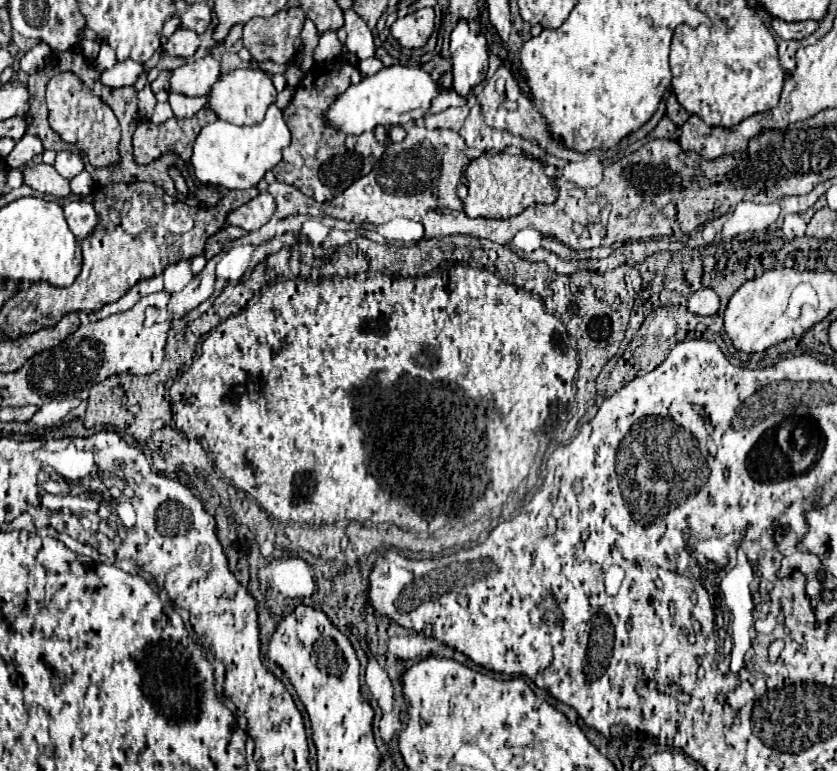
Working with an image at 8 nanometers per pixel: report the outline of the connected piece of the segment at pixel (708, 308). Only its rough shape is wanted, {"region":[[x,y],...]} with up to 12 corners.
{"region":[[712,288],[696,290],[688,310],[698,316],[712,316],[720,298]]}

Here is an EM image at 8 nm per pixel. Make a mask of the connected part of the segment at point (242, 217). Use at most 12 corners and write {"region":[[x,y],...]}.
{"region":[[268,192],[230,212],[226,224],[258,230],[272,218]]}

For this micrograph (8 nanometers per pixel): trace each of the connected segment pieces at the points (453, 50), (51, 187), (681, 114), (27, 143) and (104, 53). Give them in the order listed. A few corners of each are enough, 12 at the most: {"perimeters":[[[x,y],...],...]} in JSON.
{"perimeters":[[[466,20],[450,34],[454,90],[486,78],[488,44]],[[50,164],[24,166],[24,182],[62,200],[70,182]],[[674,96],[666,102],[666,114],[682,126],[688,120],[688,112],[678,104]],[[24,134],[4,158],[6,168],[20,168],[42,152],[40,138]],[[102,42],[96,68],[102,72],[116,64],[116,52]]]}

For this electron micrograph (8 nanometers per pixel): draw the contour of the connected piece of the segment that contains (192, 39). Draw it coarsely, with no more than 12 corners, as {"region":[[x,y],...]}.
{"region":[[178,28],[164,50],[170,56],[192,58],[200,46],[194,30]]}

